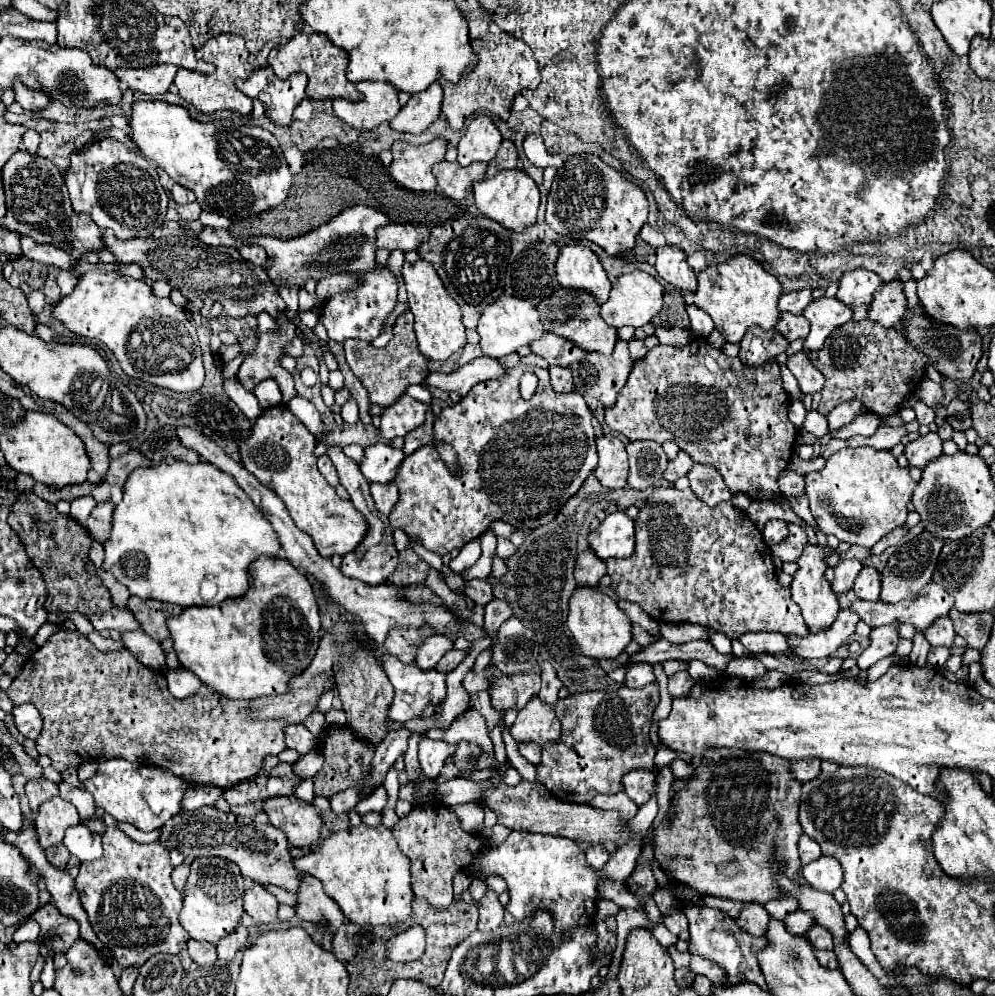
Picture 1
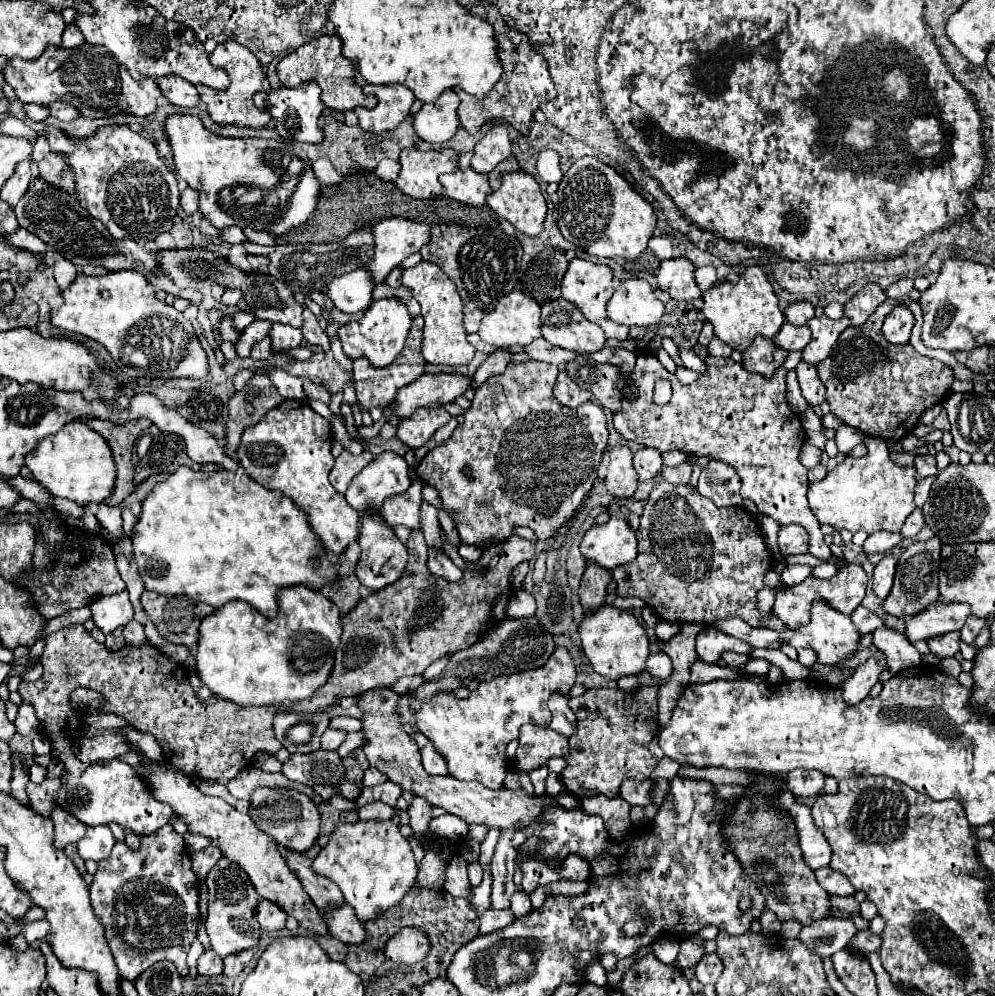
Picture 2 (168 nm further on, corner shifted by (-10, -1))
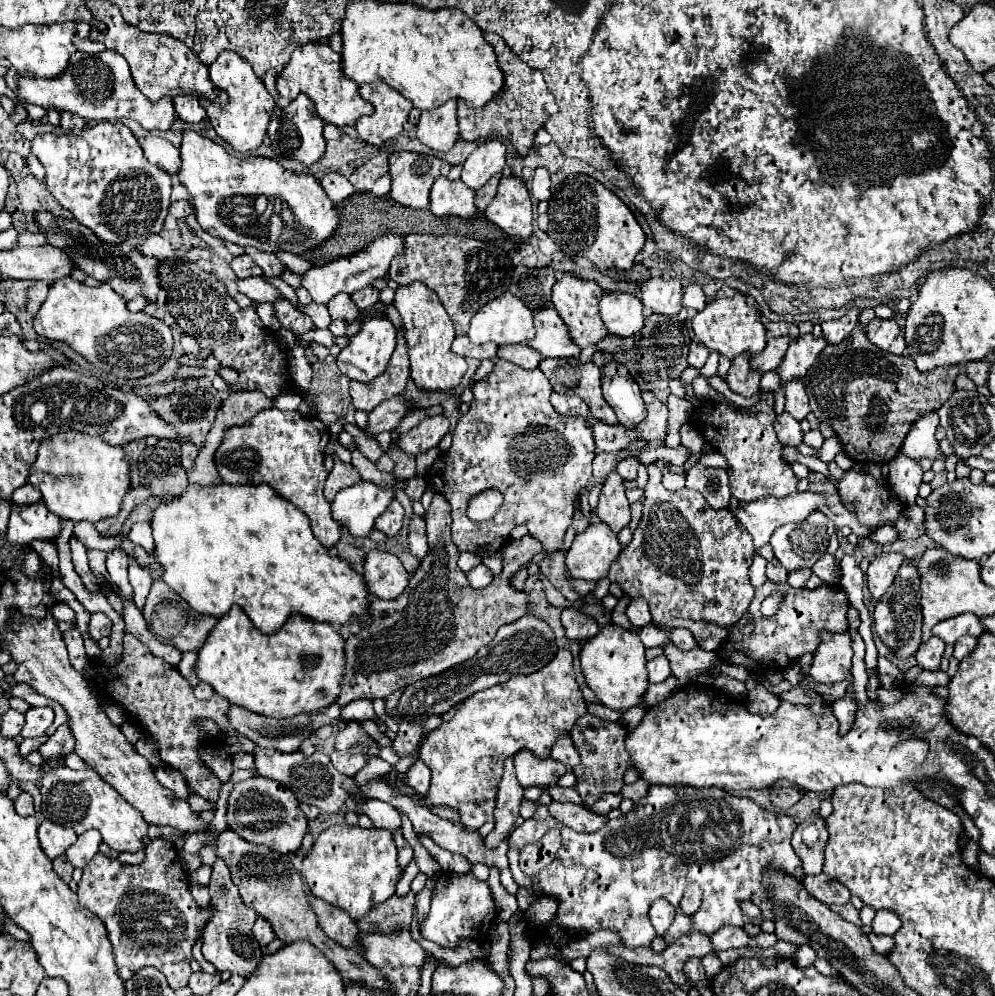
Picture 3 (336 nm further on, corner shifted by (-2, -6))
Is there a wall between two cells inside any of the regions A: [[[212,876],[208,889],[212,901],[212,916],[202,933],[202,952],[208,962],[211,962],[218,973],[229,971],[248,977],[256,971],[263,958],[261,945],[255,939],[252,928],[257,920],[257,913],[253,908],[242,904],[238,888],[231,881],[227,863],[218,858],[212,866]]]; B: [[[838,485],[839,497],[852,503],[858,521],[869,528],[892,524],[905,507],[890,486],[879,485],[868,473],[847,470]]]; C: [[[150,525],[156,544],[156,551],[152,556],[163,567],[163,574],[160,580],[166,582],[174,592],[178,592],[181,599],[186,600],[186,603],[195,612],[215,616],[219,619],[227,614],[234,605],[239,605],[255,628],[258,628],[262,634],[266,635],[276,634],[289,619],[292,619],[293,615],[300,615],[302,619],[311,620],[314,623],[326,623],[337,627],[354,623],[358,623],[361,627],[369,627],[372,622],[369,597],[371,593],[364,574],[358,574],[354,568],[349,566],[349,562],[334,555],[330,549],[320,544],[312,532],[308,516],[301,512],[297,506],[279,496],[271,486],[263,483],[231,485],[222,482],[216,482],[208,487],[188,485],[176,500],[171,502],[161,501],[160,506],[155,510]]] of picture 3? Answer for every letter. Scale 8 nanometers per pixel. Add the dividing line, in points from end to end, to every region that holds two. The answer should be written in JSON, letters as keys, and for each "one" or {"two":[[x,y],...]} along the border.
{"A":"one","B":"one","C":"one"}

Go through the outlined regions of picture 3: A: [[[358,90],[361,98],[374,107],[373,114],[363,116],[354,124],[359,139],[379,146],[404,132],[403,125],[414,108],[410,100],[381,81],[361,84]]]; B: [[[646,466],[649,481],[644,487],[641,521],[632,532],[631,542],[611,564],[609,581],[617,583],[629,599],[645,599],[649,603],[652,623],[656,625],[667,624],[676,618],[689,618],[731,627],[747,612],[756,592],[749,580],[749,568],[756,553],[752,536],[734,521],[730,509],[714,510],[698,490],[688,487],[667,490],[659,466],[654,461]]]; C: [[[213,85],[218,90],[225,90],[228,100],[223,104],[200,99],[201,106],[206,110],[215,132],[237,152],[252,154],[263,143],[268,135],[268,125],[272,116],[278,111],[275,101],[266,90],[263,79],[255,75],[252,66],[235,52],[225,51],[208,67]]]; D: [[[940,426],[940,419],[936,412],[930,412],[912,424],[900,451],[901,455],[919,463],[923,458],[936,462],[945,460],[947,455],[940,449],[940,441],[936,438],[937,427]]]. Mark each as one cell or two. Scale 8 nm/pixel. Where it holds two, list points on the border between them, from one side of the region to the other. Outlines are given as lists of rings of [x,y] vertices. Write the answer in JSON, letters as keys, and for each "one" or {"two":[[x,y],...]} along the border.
{"A":"one","B":"one","C":"one","D":"one"}

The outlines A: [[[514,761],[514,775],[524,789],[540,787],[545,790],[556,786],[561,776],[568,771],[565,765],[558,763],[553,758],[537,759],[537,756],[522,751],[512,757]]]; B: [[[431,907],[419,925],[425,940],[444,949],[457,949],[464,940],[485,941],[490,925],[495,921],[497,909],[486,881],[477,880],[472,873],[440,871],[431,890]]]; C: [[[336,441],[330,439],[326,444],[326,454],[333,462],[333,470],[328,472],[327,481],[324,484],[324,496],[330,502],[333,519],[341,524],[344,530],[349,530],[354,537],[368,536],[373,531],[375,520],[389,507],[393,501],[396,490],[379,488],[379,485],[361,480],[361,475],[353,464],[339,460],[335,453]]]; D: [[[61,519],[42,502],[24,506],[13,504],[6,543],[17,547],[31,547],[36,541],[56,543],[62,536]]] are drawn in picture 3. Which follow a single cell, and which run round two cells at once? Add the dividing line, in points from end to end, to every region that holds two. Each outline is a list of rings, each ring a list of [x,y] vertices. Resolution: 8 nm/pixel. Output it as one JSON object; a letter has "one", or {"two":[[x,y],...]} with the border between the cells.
{"A":"one","B":"one","C":{"two":[[360,480],[351,486],[343,488],[333,498],[332,503]]},"D":"one"}

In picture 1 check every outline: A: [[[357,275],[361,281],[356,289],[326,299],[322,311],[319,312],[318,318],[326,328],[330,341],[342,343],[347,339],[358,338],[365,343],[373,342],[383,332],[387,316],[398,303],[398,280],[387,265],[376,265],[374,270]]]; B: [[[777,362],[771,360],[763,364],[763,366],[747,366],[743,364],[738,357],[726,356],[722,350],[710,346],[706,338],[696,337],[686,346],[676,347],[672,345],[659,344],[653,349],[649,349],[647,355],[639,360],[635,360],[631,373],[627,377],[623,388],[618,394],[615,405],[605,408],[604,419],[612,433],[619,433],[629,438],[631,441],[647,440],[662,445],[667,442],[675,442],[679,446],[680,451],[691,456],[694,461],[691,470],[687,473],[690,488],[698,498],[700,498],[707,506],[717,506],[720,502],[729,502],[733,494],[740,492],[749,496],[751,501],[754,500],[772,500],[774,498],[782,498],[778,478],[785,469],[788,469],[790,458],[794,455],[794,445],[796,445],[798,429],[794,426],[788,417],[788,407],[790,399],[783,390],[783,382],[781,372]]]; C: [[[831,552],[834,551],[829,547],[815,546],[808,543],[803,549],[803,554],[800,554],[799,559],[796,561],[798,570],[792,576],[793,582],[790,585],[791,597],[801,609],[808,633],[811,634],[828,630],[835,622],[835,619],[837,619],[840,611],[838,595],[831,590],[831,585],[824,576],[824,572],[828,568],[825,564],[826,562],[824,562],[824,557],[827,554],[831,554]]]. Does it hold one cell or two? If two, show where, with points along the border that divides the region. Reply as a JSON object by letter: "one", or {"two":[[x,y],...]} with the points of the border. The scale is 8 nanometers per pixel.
{"A":"one","B":{"two":[[694,463],[712,465],[719,472],[731,495]]},"C":"one"}

